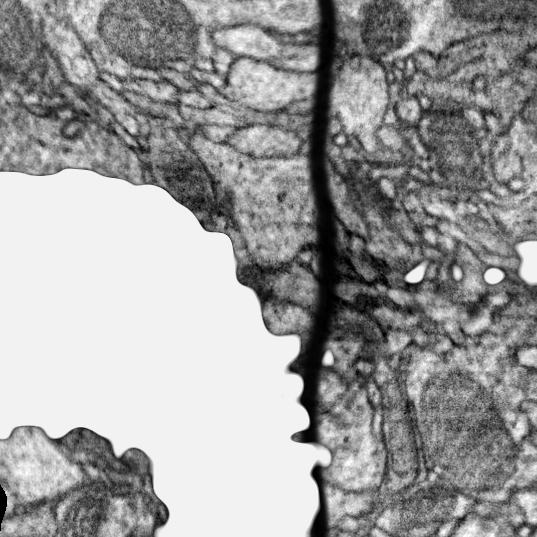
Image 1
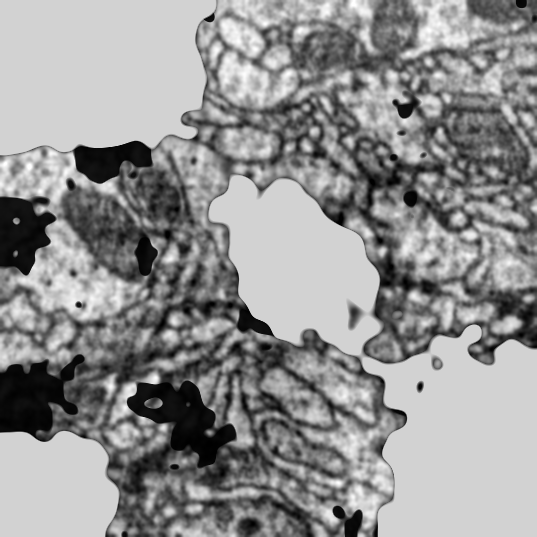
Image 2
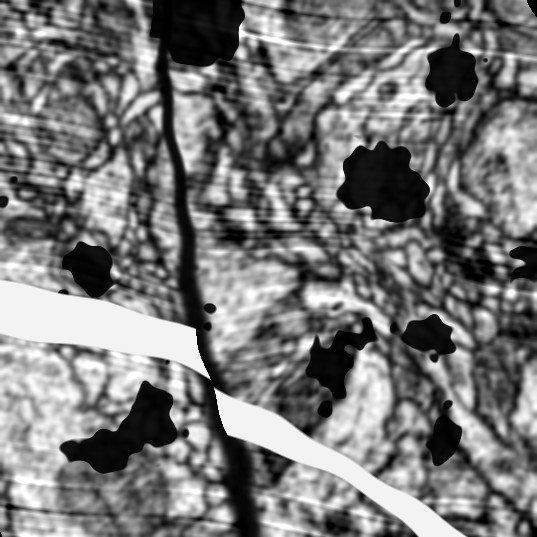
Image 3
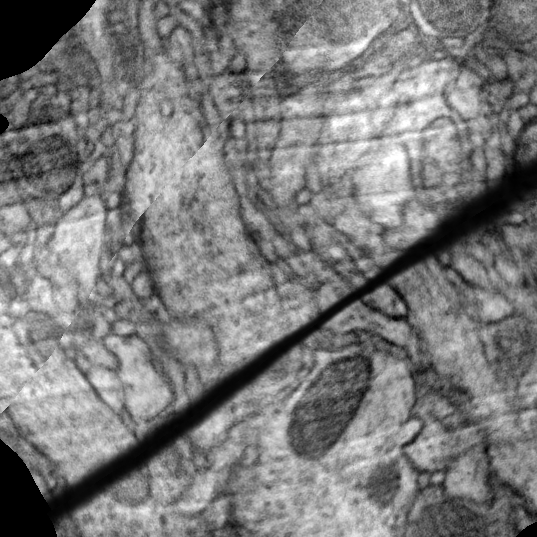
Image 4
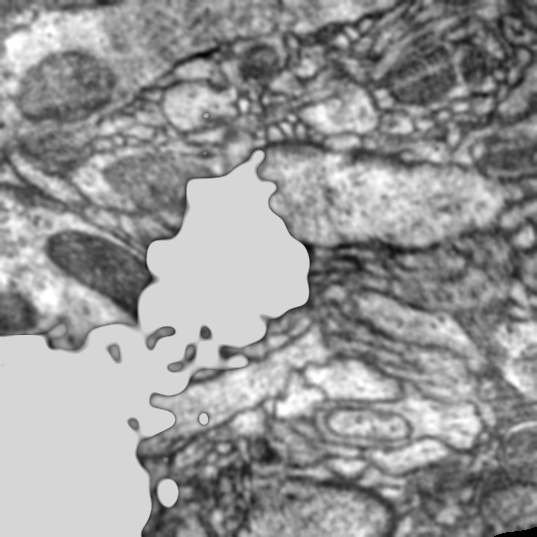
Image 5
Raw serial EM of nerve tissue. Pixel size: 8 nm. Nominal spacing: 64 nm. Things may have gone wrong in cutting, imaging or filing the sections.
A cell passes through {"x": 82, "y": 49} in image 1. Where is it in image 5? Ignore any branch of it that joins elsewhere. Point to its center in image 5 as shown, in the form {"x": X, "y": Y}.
{"x": 60, "y": 189}

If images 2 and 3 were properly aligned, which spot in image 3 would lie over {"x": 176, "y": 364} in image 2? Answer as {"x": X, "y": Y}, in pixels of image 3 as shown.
{"x": 396, "y": 285}

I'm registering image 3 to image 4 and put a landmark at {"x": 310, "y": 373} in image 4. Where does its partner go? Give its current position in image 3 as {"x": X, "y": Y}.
{"x": 289, "y": 362}

